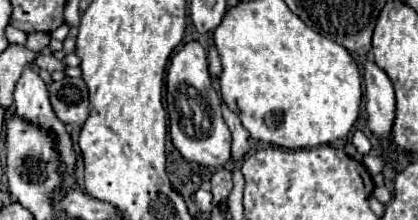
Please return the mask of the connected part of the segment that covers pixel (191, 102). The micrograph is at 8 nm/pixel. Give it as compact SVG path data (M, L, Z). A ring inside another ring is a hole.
M189 41L171 57L167 69L167 111L169 135L183 159L203 167L223 167L231 157L231 133L221 117L221 97L211 85L207 53L199 41Z

